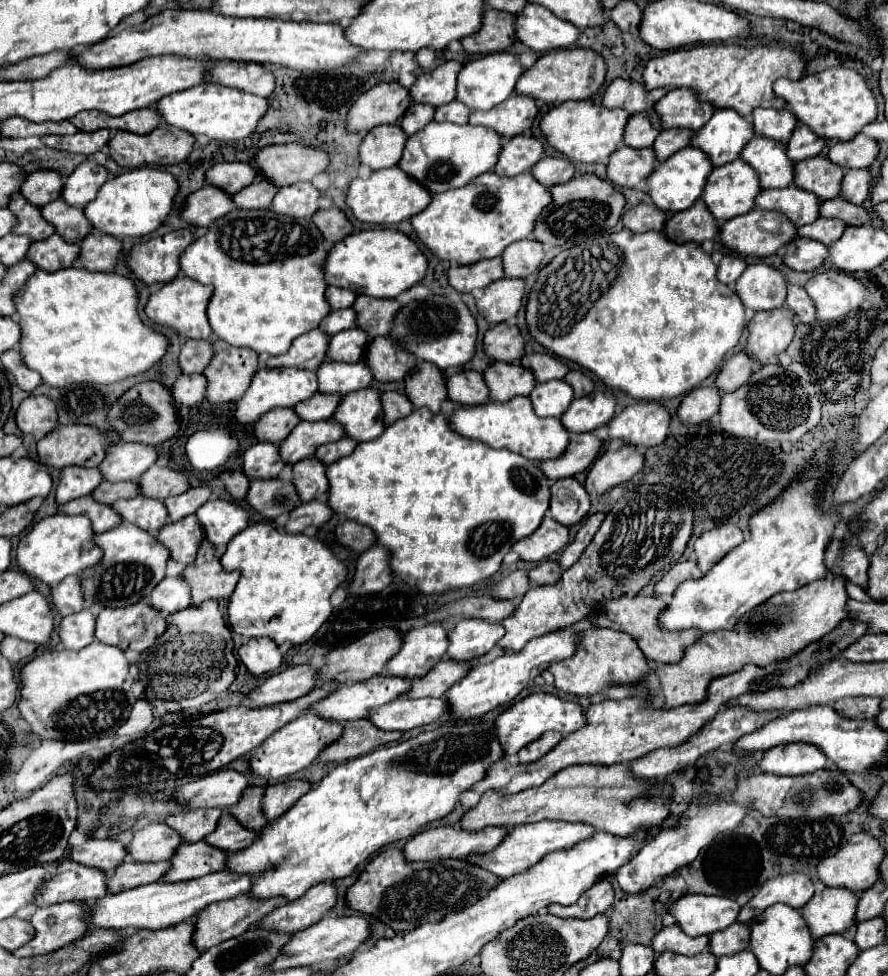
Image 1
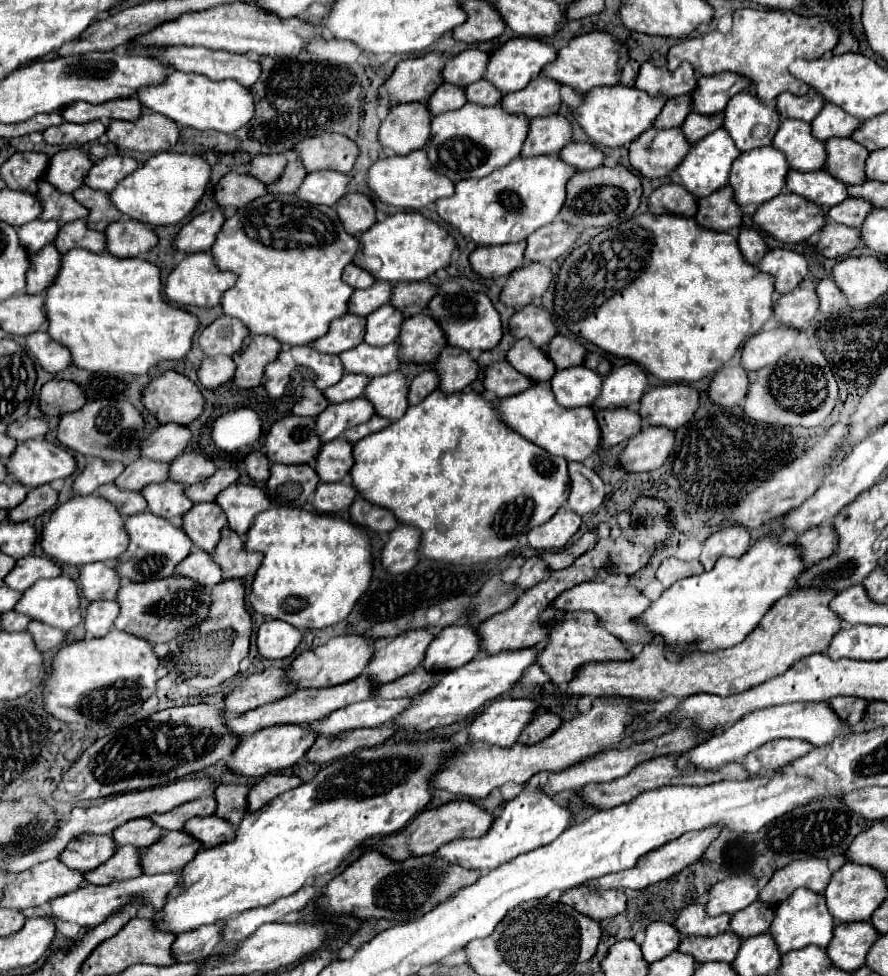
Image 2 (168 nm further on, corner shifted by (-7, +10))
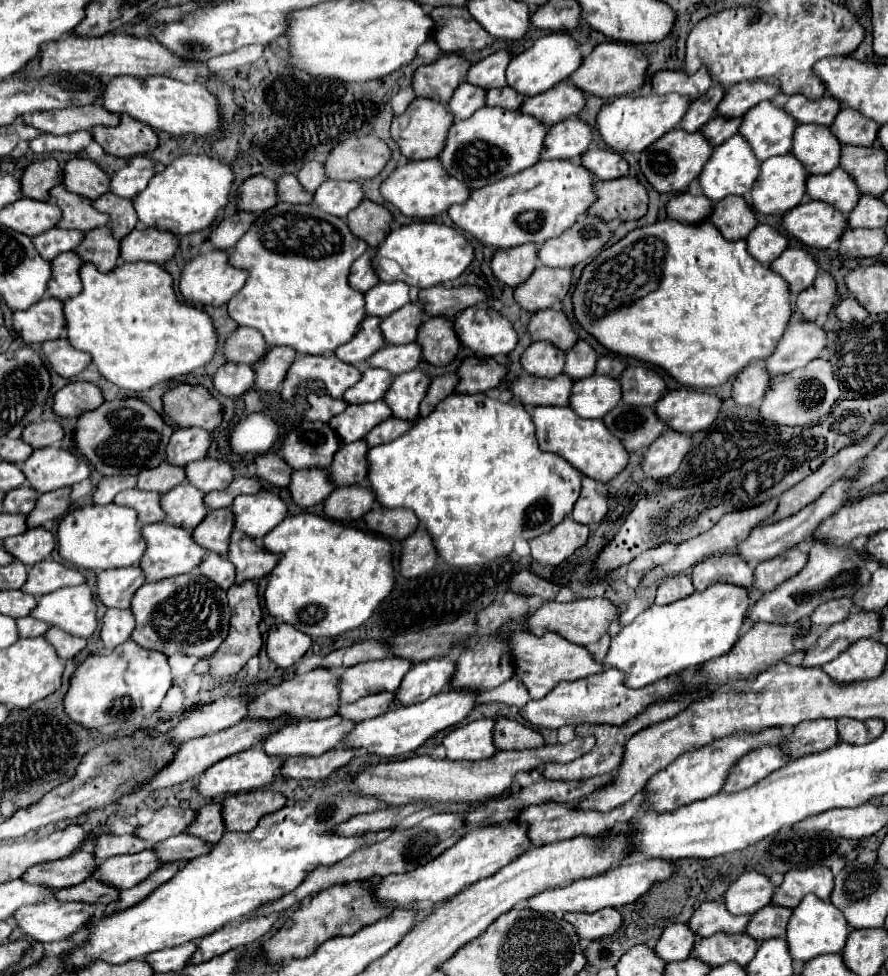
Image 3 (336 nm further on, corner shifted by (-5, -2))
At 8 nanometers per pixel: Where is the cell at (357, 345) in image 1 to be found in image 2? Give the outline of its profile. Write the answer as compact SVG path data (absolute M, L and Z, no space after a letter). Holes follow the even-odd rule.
M391 304L377 308L367 316L365 342L371 346L385 346L395 342L401 332L403 320L405 320L403 312L399 312L399 308L393 308Z

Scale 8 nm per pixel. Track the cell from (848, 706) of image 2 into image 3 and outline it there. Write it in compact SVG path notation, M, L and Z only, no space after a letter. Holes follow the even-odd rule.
M819 718L797 724L795 730L791 732L791 740L787 740L783 748L789 750L791 758L797 758L811 752L821 752L823 748L831 748L835 744L839 744L837 720Z

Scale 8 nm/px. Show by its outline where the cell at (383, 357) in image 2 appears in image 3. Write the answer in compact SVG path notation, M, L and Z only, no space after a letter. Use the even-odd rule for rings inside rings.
M417 342L397 346L397 348L381 348L367 360L367 364L371 368L383 368L391 376L399 376L403 372L409 372L419 362L421 362L421 348Z

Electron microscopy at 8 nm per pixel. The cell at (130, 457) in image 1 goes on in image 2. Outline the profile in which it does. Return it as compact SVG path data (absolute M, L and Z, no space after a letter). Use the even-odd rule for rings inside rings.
M163 424L159 426L143 444L141 454L161 462L173 462L177 456L183 454L191 440L191 430L181 424Z

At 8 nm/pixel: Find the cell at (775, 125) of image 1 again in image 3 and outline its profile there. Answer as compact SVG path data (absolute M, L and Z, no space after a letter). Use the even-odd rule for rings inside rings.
M827 94L819 100L807 100L805 96L791 96L785 104L789 116L795 118L797 124L819 124L829 126L835 114L839 112L839 104L831 100Z

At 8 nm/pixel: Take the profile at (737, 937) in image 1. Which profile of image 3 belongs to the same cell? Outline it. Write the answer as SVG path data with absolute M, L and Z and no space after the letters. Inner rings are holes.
M769 904L751 916L745 932L757 942L763 942L769 938L781 938L789 916L791 916L791 910Z

